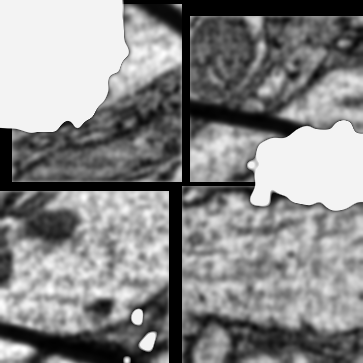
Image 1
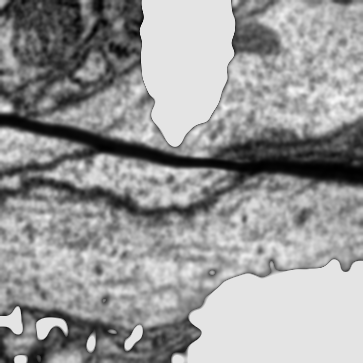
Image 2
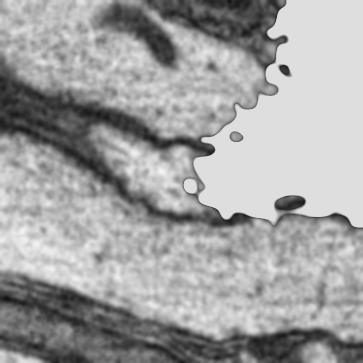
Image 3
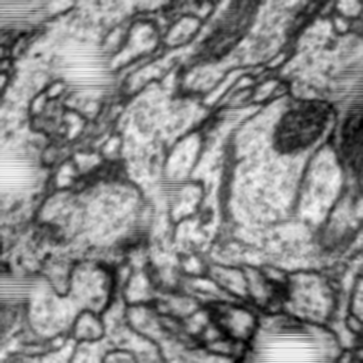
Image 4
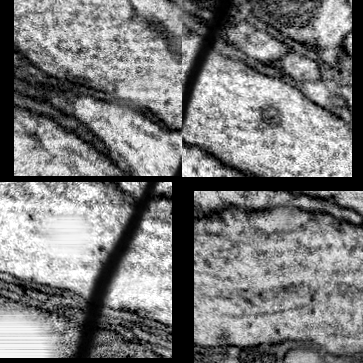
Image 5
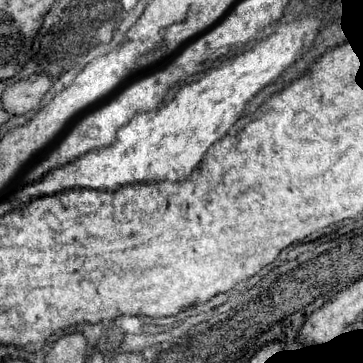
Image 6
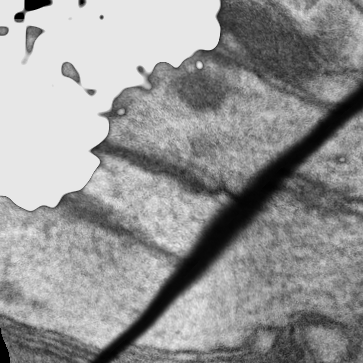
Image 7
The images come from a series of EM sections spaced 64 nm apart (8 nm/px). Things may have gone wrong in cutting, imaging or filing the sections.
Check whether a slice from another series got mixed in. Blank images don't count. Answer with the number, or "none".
4

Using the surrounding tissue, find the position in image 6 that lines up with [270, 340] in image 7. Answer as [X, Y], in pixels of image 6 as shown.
[129, 324]

